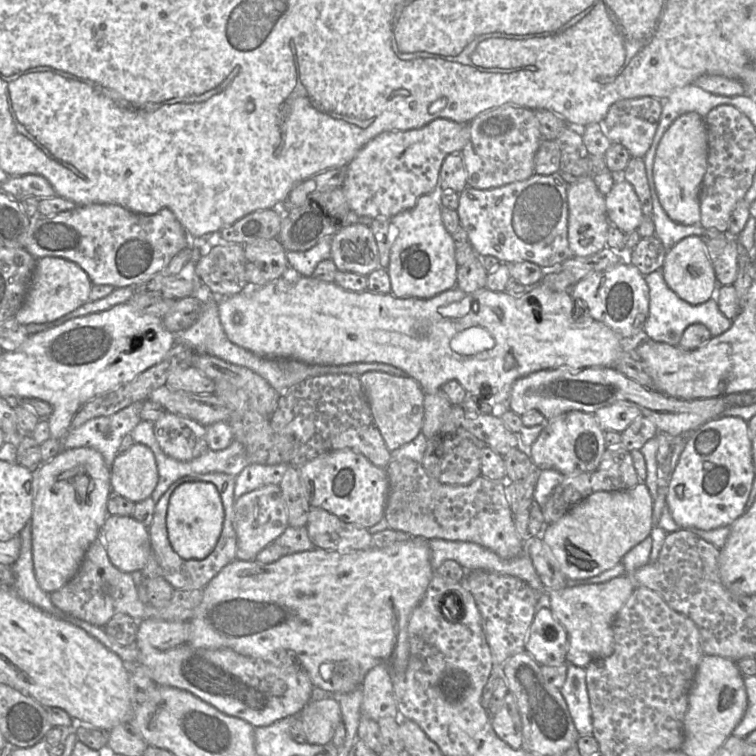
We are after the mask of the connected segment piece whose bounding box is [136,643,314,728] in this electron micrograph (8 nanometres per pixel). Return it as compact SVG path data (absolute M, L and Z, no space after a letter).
M184 643L166 651L141 648L136 664L148 668L157 685L186 690L220 712L247 721L254 728L298 716L311 700L314 688L292 651L286 653L282 665L274 665L229 648L203 649Z

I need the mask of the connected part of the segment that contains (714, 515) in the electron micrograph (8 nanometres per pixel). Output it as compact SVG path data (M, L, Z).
M721 416L688 435L669 482L666 505L682 529L730 526L744 513L754 478L748 422L740 417Z

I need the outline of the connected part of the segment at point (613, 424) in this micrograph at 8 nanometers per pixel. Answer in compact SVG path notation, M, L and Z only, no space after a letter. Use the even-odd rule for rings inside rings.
M618 401L599 408L594 413L604 431L621 433L641 414L638 406L630 401Z

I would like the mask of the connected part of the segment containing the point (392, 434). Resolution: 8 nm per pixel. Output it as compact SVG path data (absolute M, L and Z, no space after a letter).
M380 371L366 372L359 376L359 380L374 422L390 452L409 443L421 432L425 392L417 381L409 376L399 377Z

